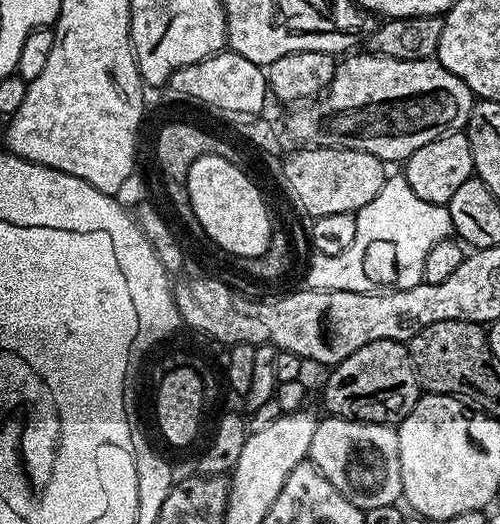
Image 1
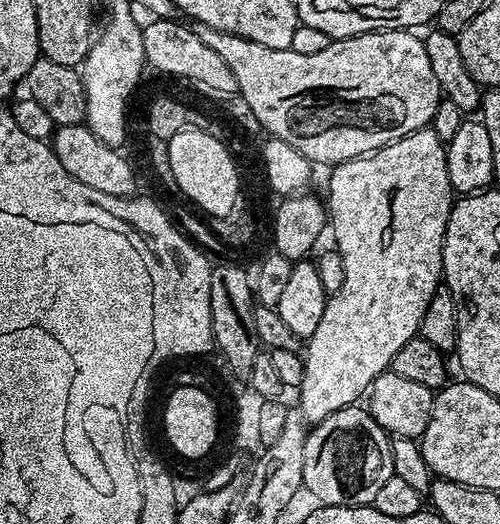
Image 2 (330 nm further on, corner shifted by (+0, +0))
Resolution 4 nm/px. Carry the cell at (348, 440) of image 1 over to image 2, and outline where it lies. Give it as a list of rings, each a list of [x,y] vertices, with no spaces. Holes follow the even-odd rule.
[[[349,406],[338,410],[334,414],[327,416],[322,423],[315,425],[309,431],[305,444],[305,465],[302,466],[302,474],[304,475],[303,487],[306,492],[312,496],[317,496],[321,505],[326,504],[350,504],[353,506],[368,506],[371,505],[374,494],[378,494],[378,490],[392,476],[392,440],[382,426],[378,426],[378,422],[374,422],[372,413],[360,406]]]

